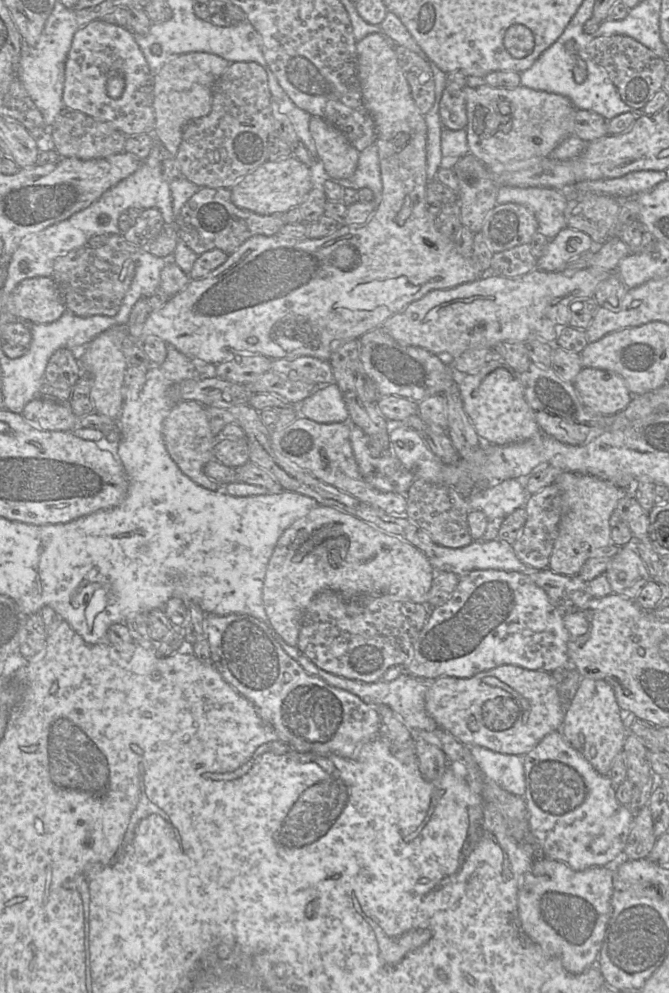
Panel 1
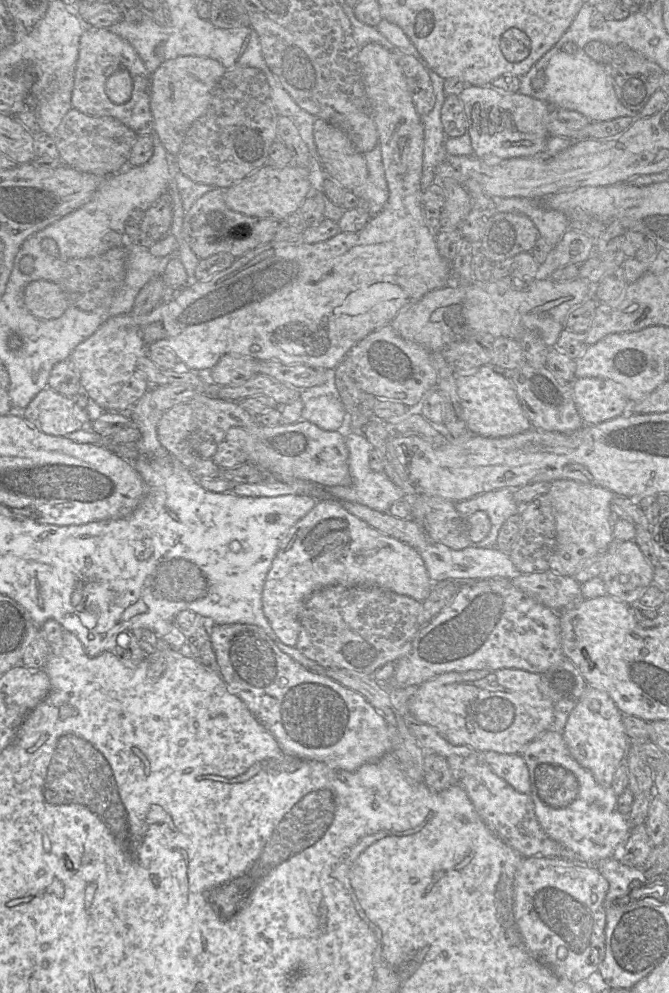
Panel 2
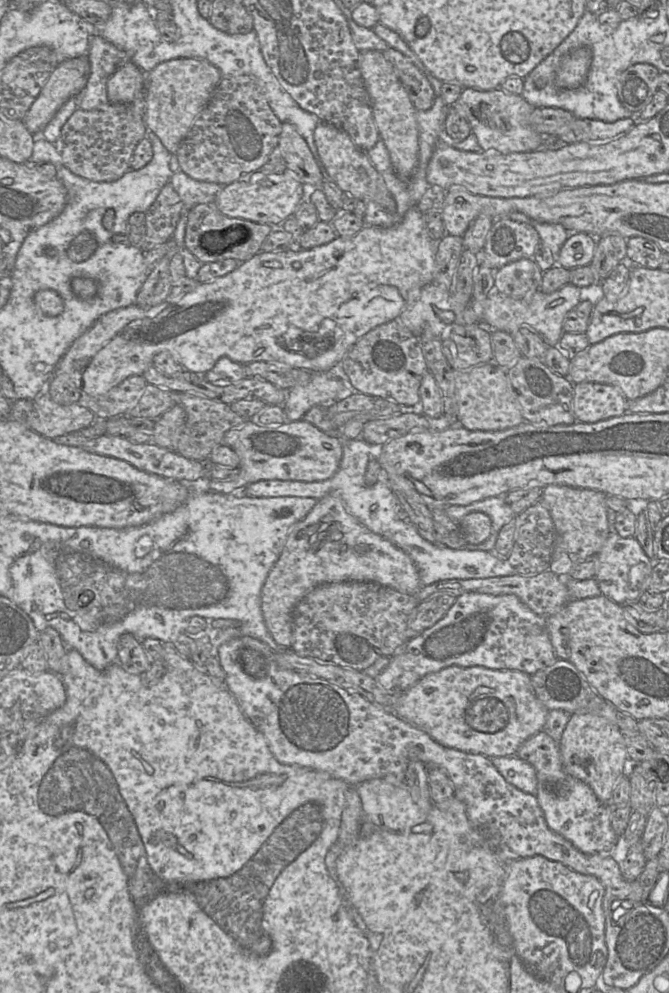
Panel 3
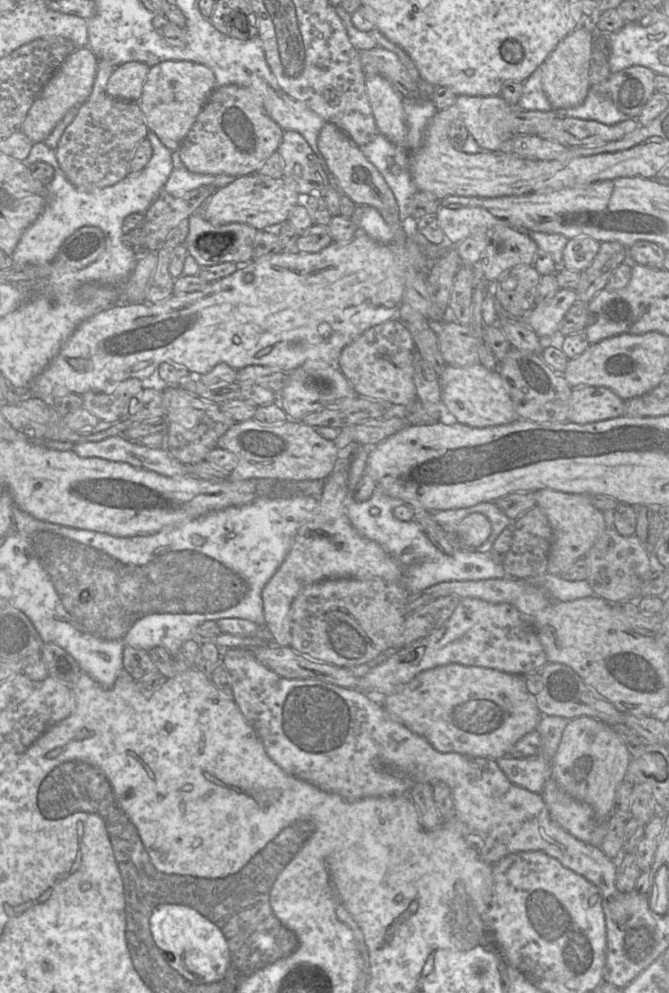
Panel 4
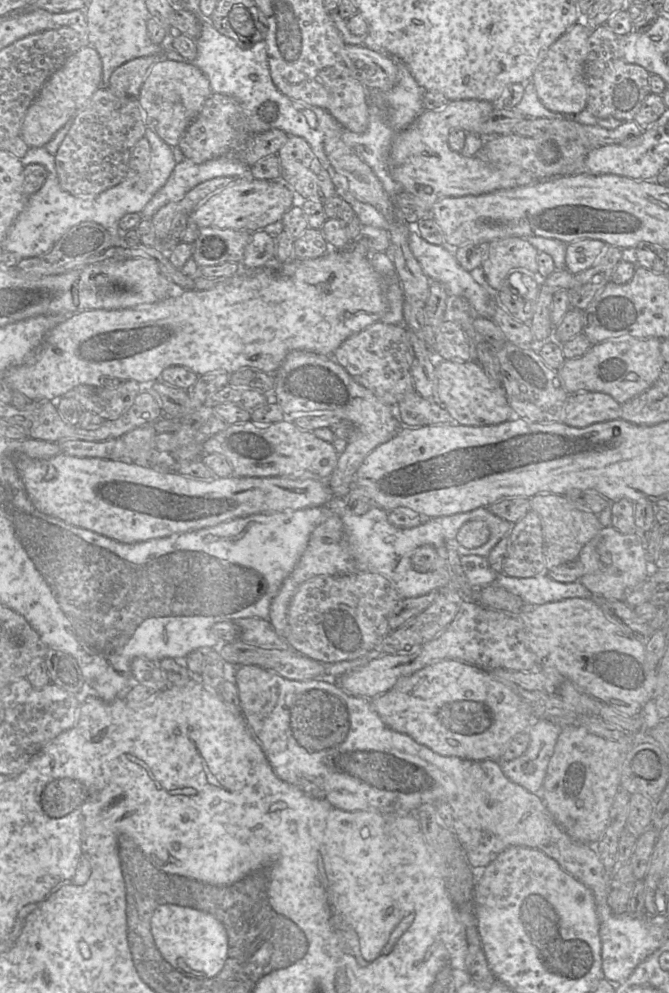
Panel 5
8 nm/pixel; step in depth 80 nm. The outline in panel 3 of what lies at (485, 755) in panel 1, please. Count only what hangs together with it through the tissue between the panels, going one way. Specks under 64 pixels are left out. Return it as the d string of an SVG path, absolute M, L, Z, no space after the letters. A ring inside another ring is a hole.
M516 755L493 757L490 759L508 783L523 792L536 795L537 775L535 768L529 762Z

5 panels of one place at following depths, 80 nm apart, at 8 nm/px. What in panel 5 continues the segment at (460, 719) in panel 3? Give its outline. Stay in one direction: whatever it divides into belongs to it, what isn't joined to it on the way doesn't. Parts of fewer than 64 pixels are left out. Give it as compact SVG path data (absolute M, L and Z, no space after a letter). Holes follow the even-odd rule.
M440 660L411 675L399 679L384 694L370 698L371 705L390 729L406 734L419 744L442 756L467 760L501 761L505 748L534 721L532 707L505 684L494 679L487 670L458 660Z

